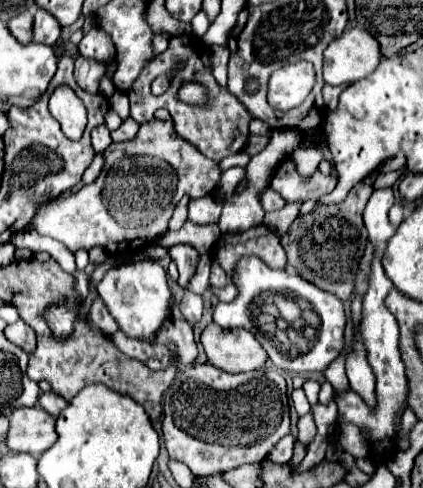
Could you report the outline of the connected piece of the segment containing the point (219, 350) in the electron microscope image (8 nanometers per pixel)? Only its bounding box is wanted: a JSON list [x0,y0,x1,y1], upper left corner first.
[201,323,267,373]

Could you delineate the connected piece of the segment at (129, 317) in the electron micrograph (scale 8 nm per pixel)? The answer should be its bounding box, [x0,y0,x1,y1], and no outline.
[97,261,171,343]

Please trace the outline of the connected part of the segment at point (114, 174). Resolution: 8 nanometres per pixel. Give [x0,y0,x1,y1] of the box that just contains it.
[33,119,221,255]

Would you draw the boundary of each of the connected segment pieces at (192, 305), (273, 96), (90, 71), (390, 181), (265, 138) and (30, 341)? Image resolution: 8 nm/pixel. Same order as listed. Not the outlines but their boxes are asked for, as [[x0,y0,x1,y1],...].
[[179,293,203,325],[269,61,315,109],[75,57,105,93],[373,169,403,189],[245,135,269,155],[5,319,35,353]]

